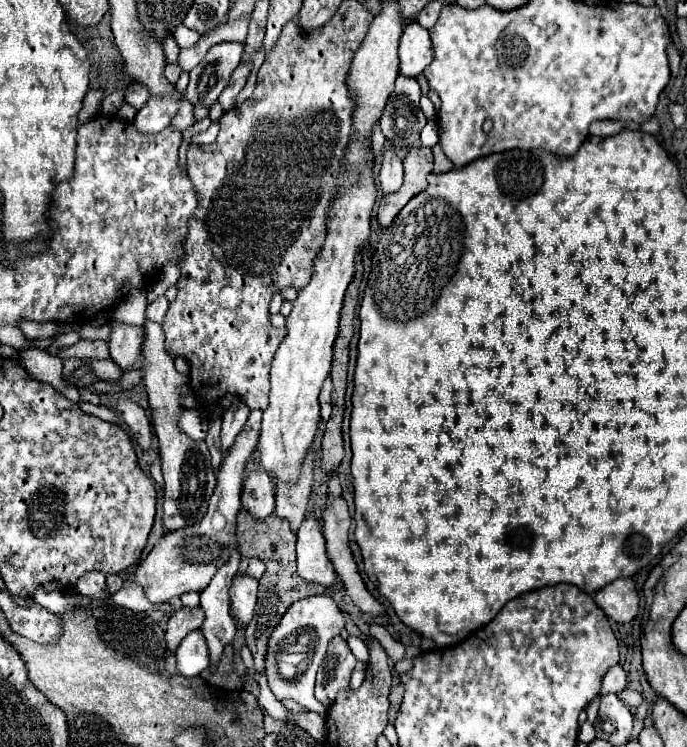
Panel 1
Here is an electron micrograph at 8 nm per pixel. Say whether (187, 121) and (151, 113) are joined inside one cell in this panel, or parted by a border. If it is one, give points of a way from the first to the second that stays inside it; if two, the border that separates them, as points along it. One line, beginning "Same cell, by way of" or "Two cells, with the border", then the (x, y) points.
Two cells, with the border (170, 127), (170, 122), (172, 121), (172, 118), (177, 114), (178, 111), (178, 100), (182, 98)

